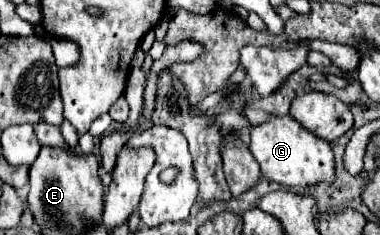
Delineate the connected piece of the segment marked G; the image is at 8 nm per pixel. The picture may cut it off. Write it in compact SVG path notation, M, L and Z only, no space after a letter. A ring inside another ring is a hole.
M273 116L271 122L251 130L251 154L261 166L261 172L281 186L315 186L335 182L335 158L331 144L307 132L291 116Z

